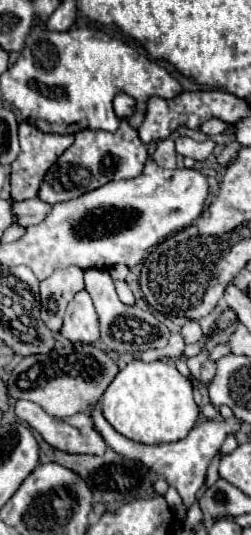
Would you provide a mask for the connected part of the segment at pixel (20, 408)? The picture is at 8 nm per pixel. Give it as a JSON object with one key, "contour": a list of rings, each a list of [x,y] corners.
{"contour":[[[18,400],[16,402],[16,416],[22,418],[24,422],[28,422],[30,428],[38,430],[44,436],[44,440],[50,446],[58,448],[58,450],[64,450],[64,452],[70,452],[70,454],[96,454],[96,456],[102,456],[106,452],[106,448],[108,448],[106,442],[104,442],[104,438],[96,430],[94,420],[92,420],[92,416],[88,412],[80,412],[76,416],[70,416],[70,418],[62,420],[62,418],[48,416],[44,412],[44,408],[40,408],[38,404],[32,404],[28,400]]]}

